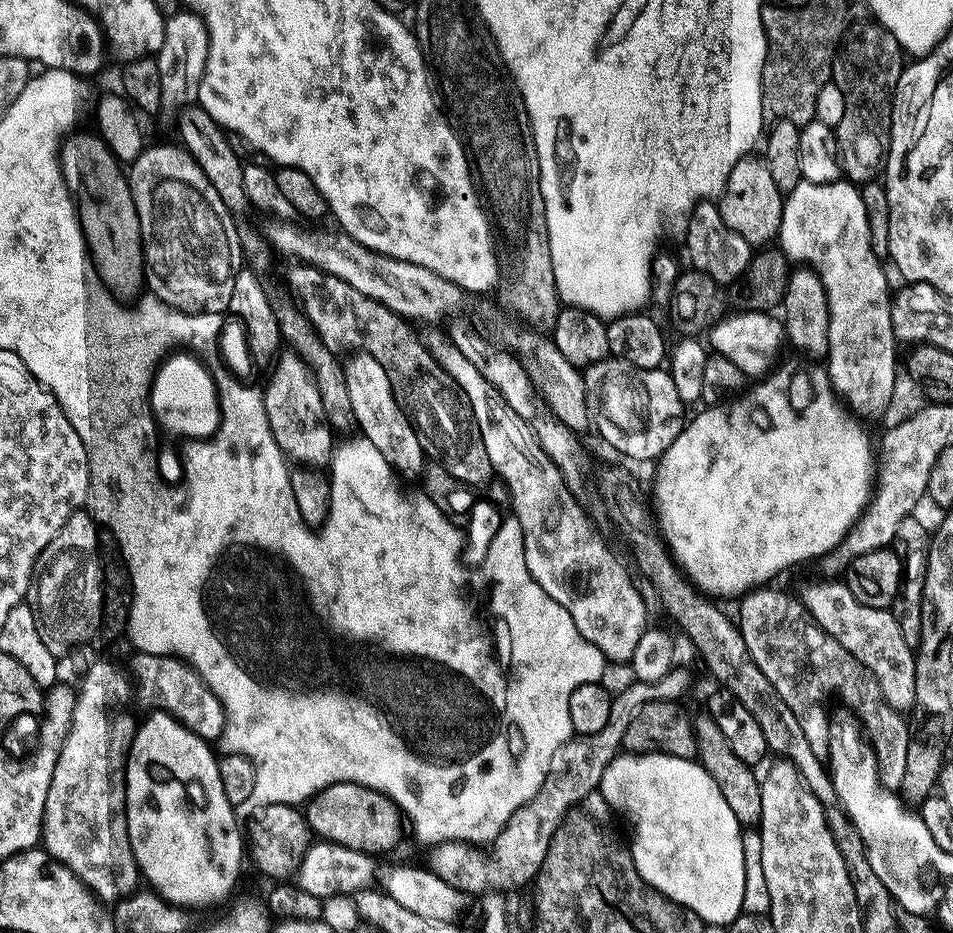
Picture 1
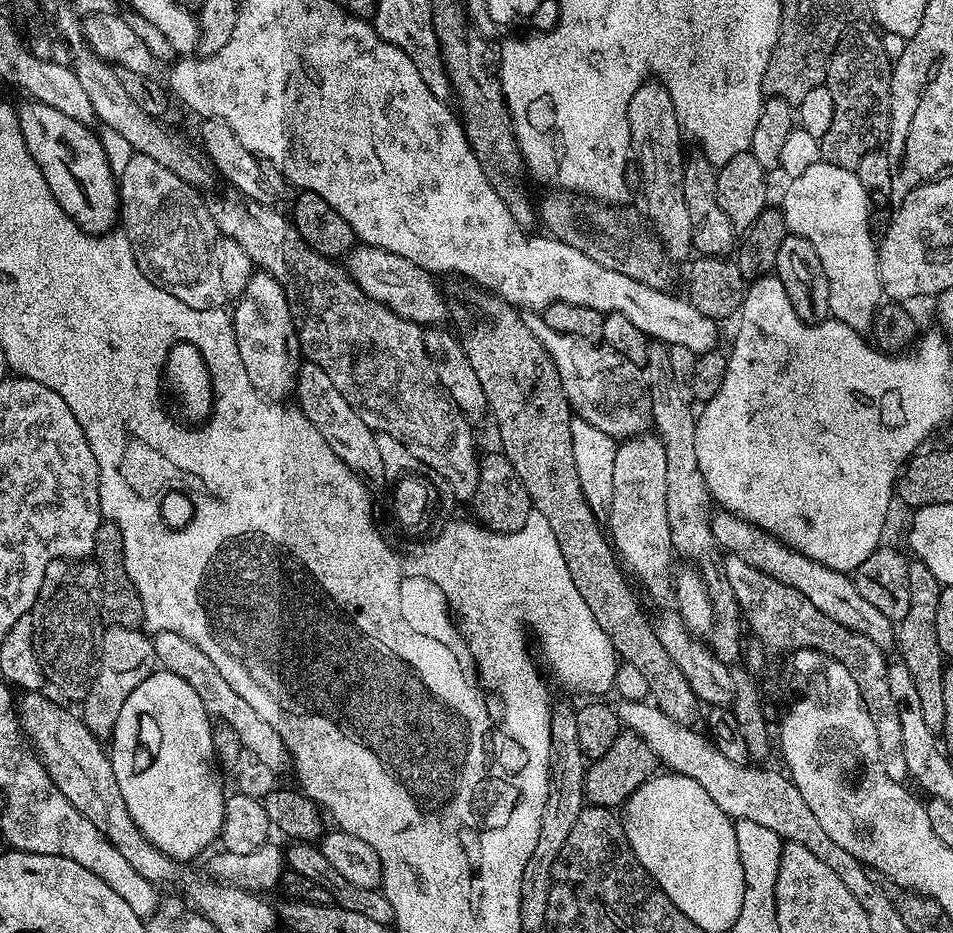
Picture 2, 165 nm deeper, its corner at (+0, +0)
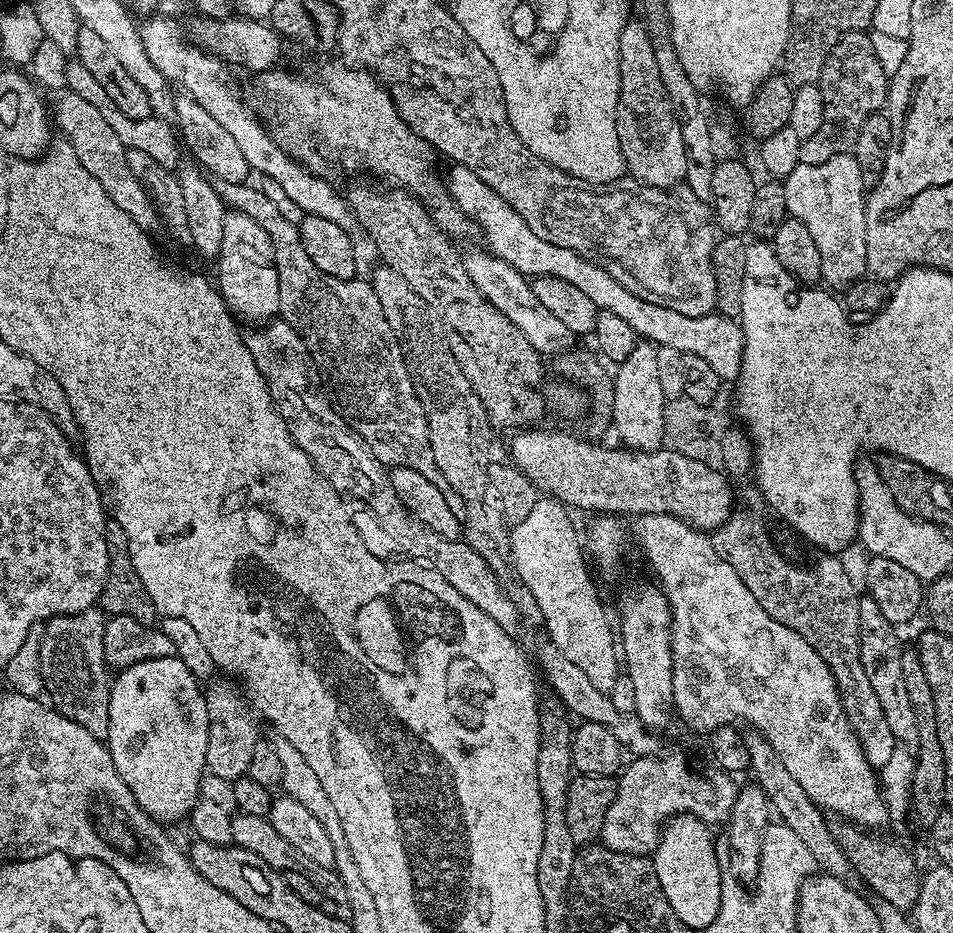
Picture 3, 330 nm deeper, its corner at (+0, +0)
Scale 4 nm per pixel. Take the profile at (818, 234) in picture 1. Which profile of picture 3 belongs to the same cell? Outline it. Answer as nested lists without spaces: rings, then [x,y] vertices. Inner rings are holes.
[[[843,152],[834,158],[829,158],[827,162],[818,162],[817,164],[799,164],[791,174],[783,177],[784,193],[786,194],[786,206],[788,207],[789,217],[798,222],[802,222],[802,226],[806,226],[806,230],[810,230],[811,236],[814,237],[814,246],[818,246],[818,258],[822,258],[822,280],[829,289],[843,290],[852,284],[855,280],[861,279],[867,273],[866,266],[866,216],[867,206],[865,204],[866,189],[862,182],[862,170],[858,170],[858,162],[856,157]]]

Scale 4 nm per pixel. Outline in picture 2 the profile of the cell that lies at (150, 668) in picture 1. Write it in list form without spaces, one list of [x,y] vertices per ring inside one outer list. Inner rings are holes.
[[[157,632],[152,636],[152,645],[157,665],[163,671],[178,674],[178,678],[186,678],[186,682],[190,682],[190,687],[198,693],[198,698],[202,698],[202,706],[206,706],[213,721],[230,726],[234,734],[238,734],[243,751],[252,752],[262,758],[262,762],[266,762],[266,766],[270,766],[278,774],[289,771],[290,757],[286,742],[282,742],[282,738],[274,730],[274,726],[266,722],[266,718],[254,711],[250,702],[245,702],[230,687],[230,682],[222,678],[222,673],[214,667],[214,662],[210,662],[210,658],[206,658],[206,654],[202,654],[202,650],[194,646],[194,642],[190,642],[190,638],[182,638],[182,634],[177,632]]]

